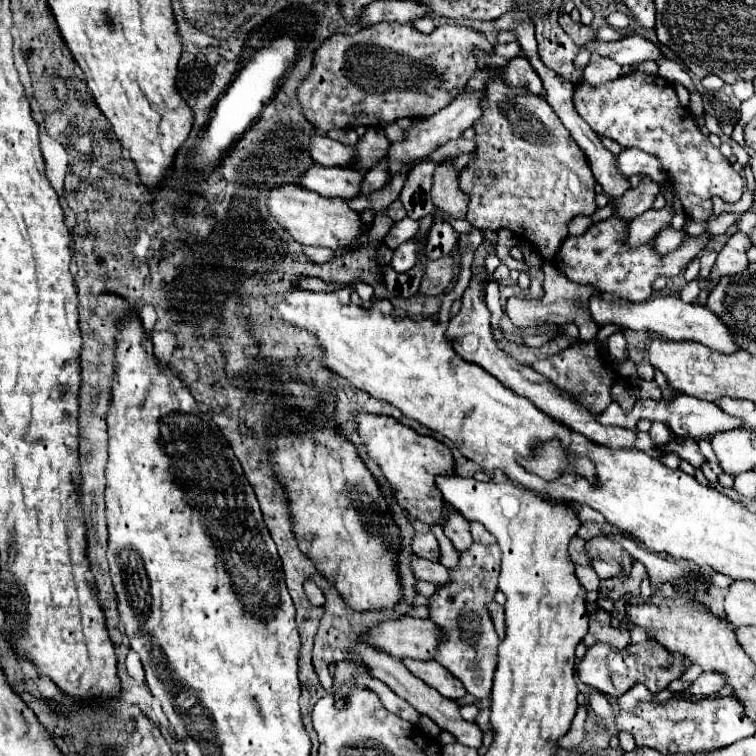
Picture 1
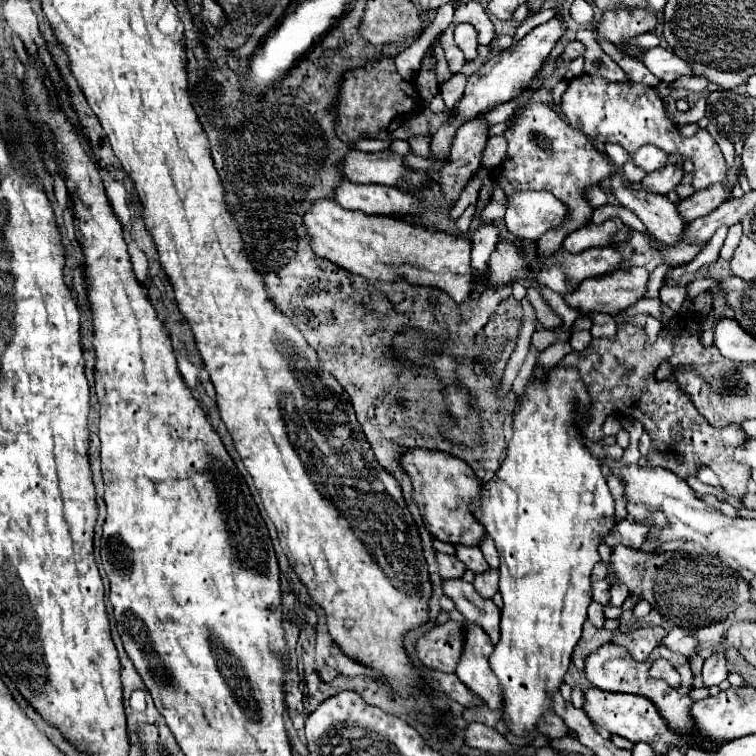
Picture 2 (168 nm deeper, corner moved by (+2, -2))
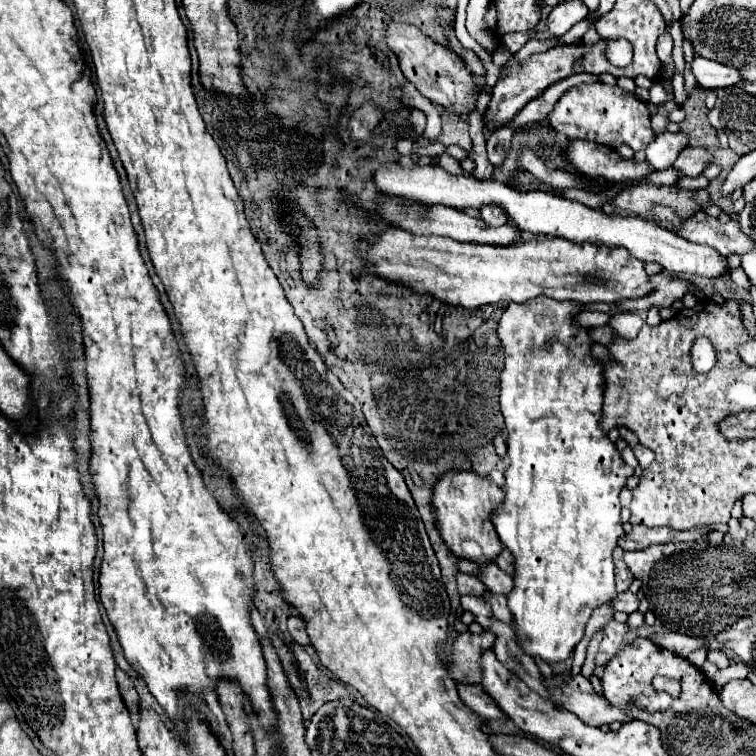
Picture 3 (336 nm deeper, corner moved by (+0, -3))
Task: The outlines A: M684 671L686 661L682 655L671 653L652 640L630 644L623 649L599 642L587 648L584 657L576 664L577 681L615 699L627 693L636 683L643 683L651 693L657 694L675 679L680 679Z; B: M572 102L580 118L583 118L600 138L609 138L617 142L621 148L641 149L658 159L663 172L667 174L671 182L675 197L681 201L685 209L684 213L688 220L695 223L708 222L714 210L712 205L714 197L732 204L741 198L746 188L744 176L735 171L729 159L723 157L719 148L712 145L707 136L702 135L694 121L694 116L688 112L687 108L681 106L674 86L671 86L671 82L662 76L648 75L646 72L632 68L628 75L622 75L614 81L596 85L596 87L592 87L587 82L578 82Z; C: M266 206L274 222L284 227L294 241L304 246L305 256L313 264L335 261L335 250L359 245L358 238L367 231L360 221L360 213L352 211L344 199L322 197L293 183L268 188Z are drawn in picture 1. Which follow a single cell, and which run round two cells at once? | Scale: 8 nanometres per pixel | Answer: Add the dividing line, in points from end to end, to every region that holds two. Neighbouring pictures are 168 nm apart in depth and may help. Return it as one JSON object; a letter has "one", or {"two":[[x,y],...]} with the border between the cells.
{"A":"one","B":"one","C":{"two":[[304,246],[324,246],[334,250]]}}

